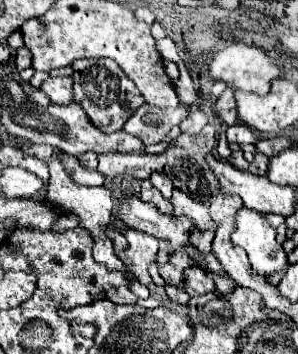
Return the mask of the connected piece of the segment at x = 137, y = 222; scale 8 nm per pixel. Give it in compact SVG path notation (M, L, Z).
M138 197L132 199L132 207L128 207L128 211L116 211L116 215L132 229L150 233L154 237L162 237L170 241L172 251L180 251L184 249L192 259L196 259L204 269L206 269L206 261L204 257L188 247L188 231L192 231L192 223L188 223L188 219L180 217L180 219L172 219L170 215L162 215L156 211L156 207L152 207L152 203L144 203Z

